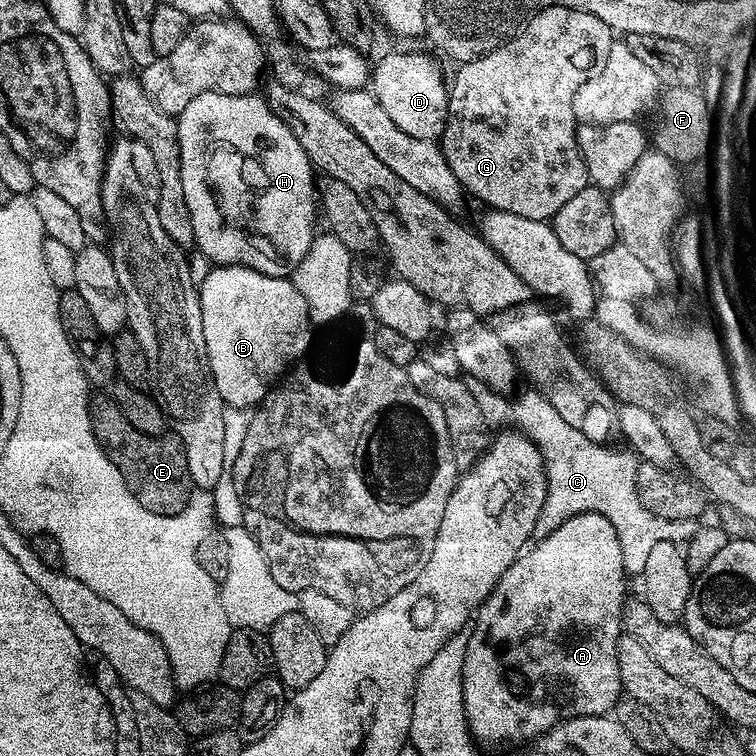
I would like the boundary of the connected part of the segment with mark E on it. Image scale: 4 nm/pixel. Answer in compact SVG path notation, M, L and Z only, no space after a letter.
M111 402L95 405L92 413L92 428L100 439L104 451L118 466L126 485L138 498L138 502L154 514L174 515L182 510L194 489L190 478L190 466L186 466L186 450L182 438L174 434L151 436L136 430Z

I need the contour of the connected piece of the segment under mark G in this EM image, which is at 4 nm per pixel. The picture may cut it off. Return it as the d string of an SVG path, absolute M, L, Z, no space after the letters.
M566 6L537 8L511 35L499 41L495 48L489 48L481 56L476 56L473 60L465 60L457 67L460 69L453 74L452 82L450 78L450 83L447 85L448 113L444 119L444 130L438 137L438 143L440 149L444 151L444 160L450 166L450 170L454 170L454 178L458 178L460 187L464 189L465 193L472 195L473 192L482 203L488 204L484 206L497 212L509 212L510 214L518 214L522 218L547 221L559 210L560 204L566 198L572 196L577 189L585 185L584 163L576 146L576 128L572 121L572 109L566 93L570 86L579 84L597 63L598 49L601 47L600 39L603 38L604 32L606 33L606 25L598 18L594 18L594 14L586 14L586 10L572 10Z

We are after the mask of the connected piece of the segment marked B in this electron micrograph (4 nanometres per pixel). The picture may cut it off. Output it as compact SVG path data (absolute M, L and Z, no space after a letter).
M222 264L209 269L204 281L199 281L198 291L202 306L202 334L206 338L206 354L212 376L216 379L218 394L225 405L248 410L259 405L268 395L274 381L297 355L295 352L300 344L300 335L304 332L304 320L306 324L309 317L308 307L291 279L284 276L267 276L241 264Z

